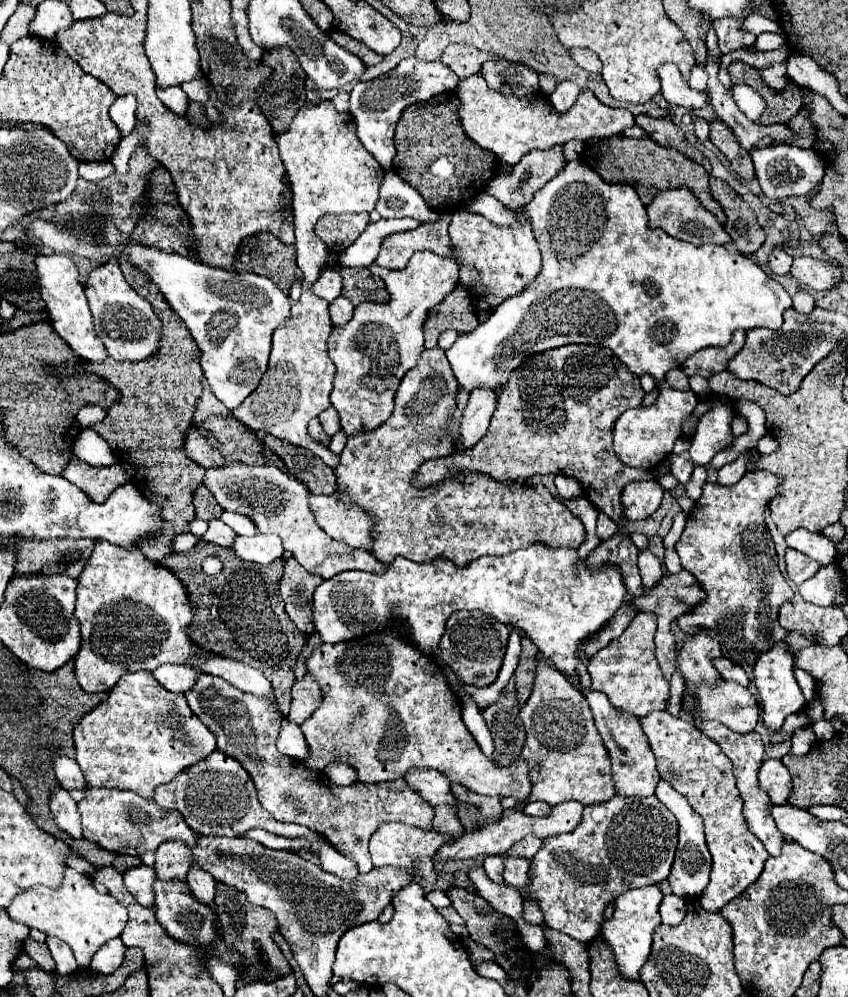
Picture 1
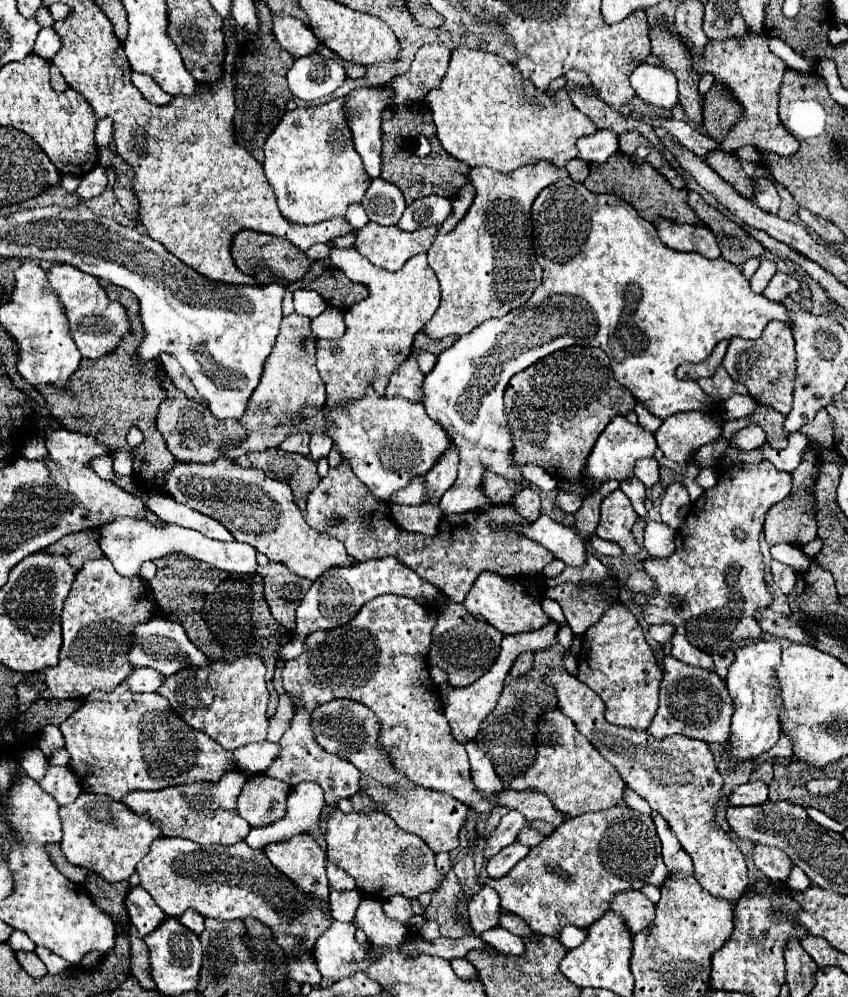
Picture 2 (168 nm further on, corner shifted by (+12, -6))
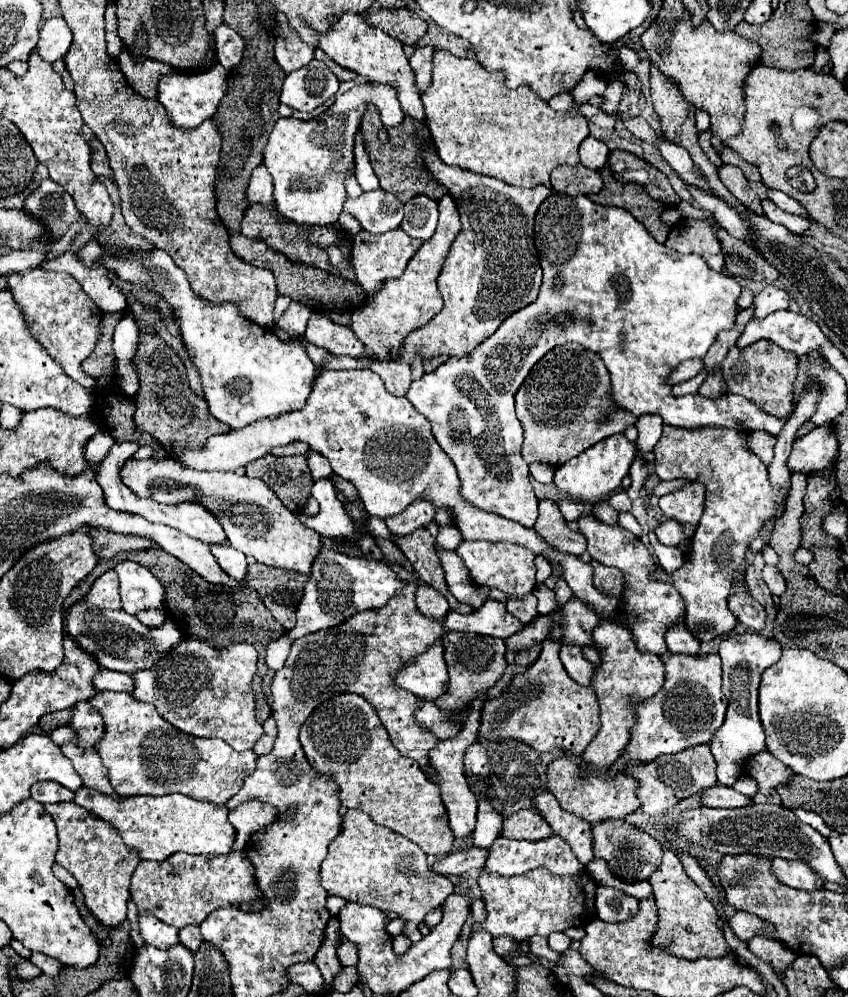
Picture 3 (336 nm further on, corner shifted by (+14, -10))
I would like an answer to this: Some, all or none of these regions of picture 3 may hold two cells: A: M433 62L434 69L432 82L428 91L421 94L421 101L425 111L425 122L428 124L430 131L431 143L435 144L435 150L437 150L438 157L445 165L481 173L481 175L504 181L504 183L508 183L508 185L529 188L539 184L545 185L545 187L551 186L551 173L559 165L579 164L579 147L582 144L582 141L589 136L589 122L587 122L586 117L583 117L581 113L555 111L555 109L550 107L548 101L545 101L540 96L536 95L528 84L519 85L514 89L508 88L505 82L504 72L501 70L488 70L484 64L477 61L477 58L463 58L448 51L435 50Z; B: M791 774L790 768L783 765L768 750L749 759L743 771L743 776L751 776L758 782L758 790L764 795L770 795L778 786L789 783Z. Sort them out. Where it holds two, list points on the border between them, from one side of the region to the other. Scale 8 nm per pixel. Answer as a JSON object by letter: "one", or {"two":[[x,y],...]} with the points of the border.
{"A":"one","B":"one"}

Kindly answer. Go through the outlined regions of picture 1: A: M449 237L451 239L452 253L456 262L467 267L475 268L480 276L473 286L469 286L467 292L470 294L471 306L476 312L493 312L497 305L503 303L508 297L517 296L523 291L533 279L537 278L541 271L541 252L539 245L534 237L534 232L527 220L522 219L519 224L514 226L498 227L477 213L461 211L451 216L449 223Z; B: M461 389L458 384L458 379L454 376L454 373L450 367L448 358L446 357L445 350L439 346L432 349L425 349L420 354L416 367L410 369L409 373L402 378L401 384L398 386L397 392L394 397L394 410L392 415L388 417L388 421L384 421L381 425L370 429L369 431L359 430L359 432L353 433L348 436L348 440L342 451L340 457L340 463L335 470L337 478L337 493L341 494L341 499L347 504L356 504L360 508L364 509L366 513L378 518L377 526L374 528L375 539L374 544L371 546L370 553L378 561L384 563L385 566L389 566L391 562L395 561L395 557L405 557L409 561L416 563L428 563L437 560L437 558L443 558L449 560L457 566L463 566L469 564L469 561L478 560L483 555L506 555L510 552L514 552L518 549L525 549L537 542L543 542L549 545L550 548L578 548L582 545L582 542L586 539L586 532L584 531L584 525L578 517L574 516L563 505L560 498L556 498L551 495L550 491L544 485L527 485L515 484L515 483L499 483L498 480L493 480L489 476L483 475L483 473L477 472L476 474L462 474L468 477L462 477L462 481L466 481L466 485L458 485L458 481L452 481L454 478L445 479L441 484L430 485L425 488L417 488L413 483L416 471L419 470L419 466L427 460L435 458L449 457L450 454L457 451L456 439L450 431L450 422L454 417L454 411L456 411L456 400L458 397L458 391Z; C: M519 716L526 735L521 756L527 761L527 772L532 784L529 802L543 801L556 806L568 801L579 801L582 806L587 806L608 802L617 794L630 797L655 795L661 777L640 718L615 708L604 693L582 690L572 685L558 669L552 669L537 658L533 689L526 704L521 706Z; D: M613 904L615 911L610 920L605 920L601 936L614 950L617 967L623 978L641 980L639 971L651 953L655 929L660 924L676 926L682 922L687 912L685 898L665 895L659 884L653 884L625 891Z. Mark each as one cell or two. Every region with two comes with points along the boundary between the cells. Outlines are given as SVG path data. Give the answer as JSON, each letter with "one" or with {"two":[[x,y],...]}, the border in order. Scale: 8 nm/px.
{"A":"one","B":"one","C":{"two":[[583,690],[582,694],[589,705],[594,726],[607,750],[610,777],[617,793]]},"D":{"two":[[665,895],[658,905],[662,923]]}}

